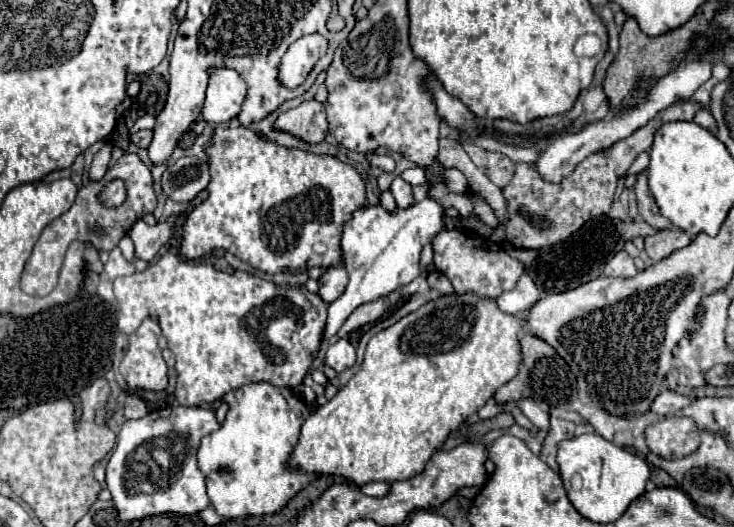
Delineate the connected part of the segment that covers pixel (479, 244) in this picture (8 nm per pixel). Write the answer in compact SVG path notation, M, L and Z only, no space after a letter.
M443 229L435 239L433 239L433 263L437 271L445 273L447 279L451 281L455 293L477 293L481 297L497 299L503 291L515 289L521 273L523 273L523 263L509 257L499 245L479 239L479 237L467 237L465 233L457 229Z

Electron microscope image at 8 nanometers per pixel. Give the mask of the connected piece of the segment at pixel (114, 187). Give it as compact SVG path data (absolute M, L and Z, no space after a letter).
M115 179L111 183L107 183L107 187L103 189L101 193L101 201L107 205L107 207L117 207L125 201L125 185L123 181Z

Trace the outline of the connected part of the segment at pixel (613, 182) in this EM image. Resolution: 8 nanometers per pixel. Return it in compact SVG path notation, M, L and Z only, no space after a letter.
M681 99L669 105L669 109L657 113L657 117L653 117L645 127L637 129L633 135L613 143L603 151L589 155L585 161L581 161L575 167L575 171L563 183L557 185L545 183L539 177L539 173L527 163L517 163L513 181L505 189L501 189L507 201L507 221L505 221L507 241L517 249L543 249L567 239L577 229L581 229L581 225L587 223L589 219L609 213L619 177L625 175L625 171L631 167L631 163L641 151L651 149L653 135L661 127L661 123L691 121L695 113L701 109L703 105L693 99Z

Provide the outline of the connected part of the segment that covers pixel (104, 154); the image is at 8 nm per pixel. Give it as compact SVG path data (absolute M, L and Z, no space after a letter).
M105 145L105 147L95 155L95 159L93 159L93 163L91 163L91 169L89 169L89 179L91 179L91 181L103 179L105 171L107 171L109 157L111 157L111 147Z

